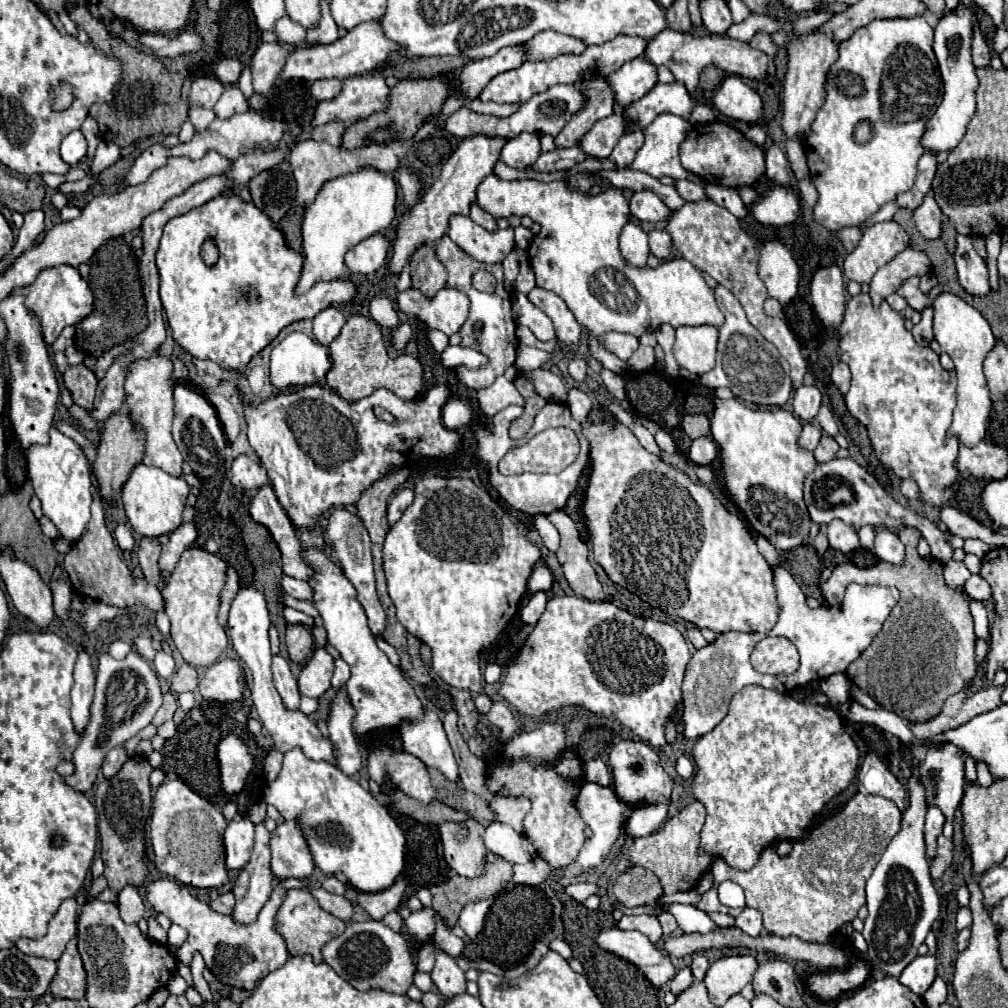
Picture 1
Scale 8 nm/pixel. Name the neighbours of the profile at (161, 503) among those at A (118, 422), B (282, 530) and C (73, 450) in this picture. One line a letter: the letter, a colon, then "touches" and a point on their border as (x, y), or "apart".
A: touches (127, 477)
B: apart
C: apart

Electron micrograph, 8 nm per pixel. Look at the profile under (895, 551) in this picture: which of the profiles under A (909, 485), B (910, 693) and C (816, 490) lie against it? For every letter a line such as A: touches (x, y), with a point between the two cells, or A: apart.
A: apart
B: touches (904, 551)
C: touches (886, 528)

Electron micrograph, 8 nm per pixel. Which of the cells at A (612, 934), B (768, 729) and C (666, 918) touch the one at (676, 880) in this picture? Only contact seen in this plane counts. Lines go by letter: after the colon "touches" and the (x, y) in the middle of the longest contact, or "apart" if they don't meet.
A: apart
B: touches (701, 829)
C: apart

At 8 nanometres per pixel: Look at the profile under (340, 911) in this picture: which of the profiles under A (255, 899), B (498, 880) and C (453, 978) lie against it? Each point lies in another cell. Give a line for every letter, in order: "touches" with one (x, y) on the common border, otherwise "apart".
A: apart
B: apart
C: apart

